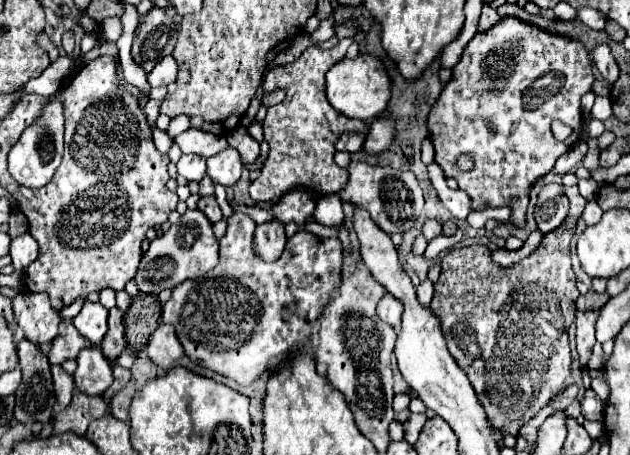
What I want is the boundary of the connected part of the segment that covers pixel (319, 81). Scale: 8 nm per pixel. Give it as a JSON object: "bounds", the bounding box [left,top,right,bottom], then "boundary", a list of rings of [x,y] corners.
{"bounds":[250,38,370,200],"boundary":[[[344,38],[330,50],[310,46],[292,64],[274,68],[266,74],[264,88],[284,88],[286,98],[284,102],[268,108],[264,118],[264,138],[270,144],[270,152],[262,174],[250,184],[250,196],[254,200],[274,200],[296,186],[306,186],[314,196],[338,194],[342,190],[342,186],[332,180],[334,144],[344,132],[368,134],[370,126],[360,120],[350,120],[330,106],[324,92],[324,74],[334,66],[334,62],[340,62],[346,56],[352,42],[352,38]]]}

